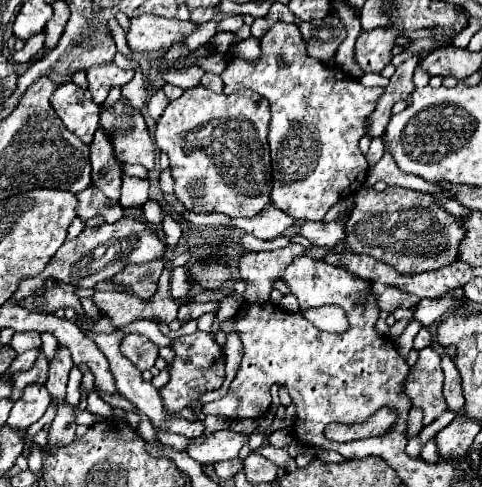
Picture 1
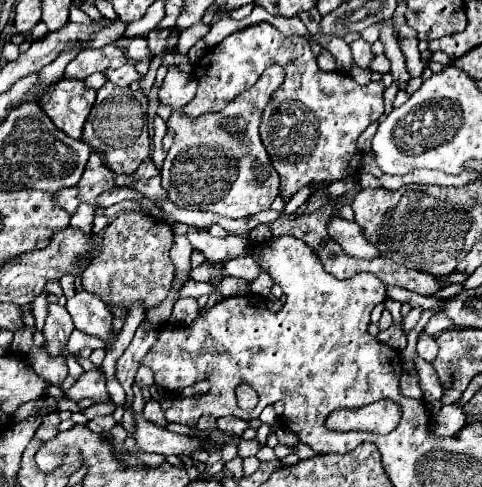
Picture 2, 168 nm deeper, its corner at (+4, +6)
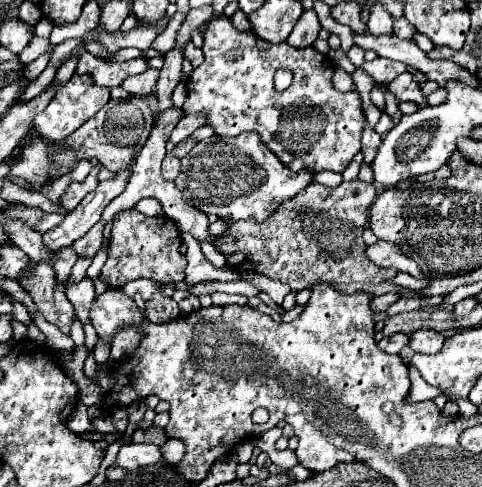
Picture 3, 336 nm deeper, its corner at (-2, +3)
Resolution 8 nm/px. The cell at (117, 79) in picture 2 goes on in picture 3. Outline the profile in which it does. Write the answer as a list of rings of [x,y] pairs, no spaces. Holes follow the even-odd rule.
[[[148,67],[144,73],[140,73],[140,75],[132,75],[132,77],[124,79],[120,87],[122,87],[124,91],[128,91],[130,95],[144,97],[144,95],[152,93],[154,83],[156,83],[156,79],[158,79],[158,73],[160,73],[160,71],[156,71],[156,69]]]

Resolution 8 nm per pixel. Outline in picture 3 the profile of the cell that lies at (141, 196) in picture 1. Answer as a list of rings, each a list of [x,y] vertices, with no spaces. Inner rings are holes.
[[[166,155],[162,161],[162,177],[166,181],[174,181],[178,171],[180,171],[180,159],[174,155]]]

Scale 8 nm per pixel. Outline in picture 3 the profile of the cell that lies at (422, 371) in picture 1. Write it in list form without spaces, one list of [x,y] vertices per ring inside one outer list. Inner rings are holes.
[[[416,331],[410,335],[410,347],[416,353],[436,355],[444,345],[444,335],[436,331]]]

